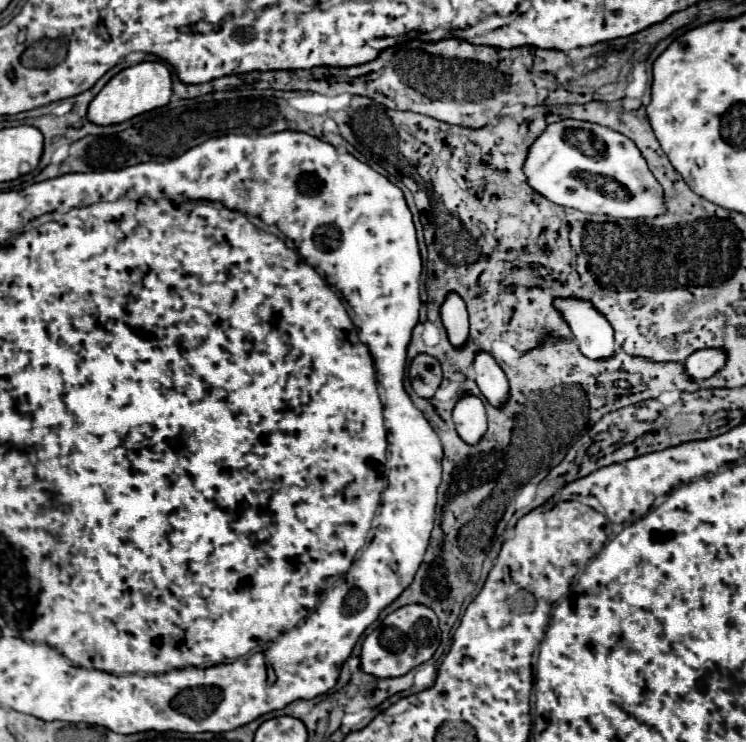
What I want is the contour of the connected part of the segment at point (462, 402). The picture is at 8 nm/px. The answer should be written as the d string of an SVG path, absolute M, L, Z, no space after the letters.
M465 394L453 408L453 422L467 444L477 444L487 430L487 416L481 398Z

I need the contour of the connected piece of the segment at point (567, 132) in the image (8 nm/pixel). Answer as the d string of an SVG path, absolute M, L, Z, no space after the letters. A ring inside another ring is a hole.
M561 120L545 128L545 132L529 146L523 172L527 184L547 200L589 214L607 214L613 218L651 218L665 210L663 190L649 172L637 146L623 134L583 120Z

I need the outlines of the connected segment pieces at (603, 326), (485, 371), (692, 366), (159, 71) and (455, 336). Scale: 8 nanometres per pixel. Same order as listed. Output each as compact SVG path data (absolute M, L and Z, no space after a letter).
M565 296L553 300L557 312L567 322L579 350L587 358L609 358L615 354L613 328L589 300Z
M477 352L471 368L475 370L475 382L481 390L481 394L493 406L505 404L507 396L509 396L509 384L507 384L503 370L495 362L495 358L489 352Z
M705 348L701 352L693 352L687 360L685 360L685 372L693 378L693 380L705 380L709 376L713 376L715 372L719 372L727 362L727 352L721 348Z
M141 62L135 66L129 66L121 70L117 76L113 76L103 90L93 98L89 104L89 114L87 118L93 124L119 124L125 120L131 120L133 116L139 116L143 112L161 108L169 102L171 98L171 74L161 62Z
M449 292L449 296L441 304L441 322L453 346L461 346L467 340L469 336L467 308L461 296L457 296L457 292Z

